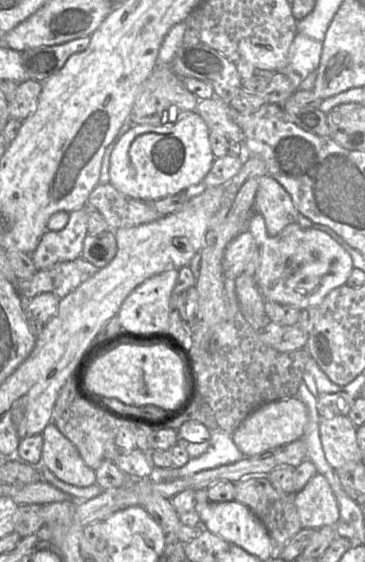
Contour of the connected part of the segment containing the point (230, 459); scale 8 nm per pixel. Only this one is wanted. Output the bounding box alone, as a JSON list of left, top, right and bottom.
[149,424,247,482]

